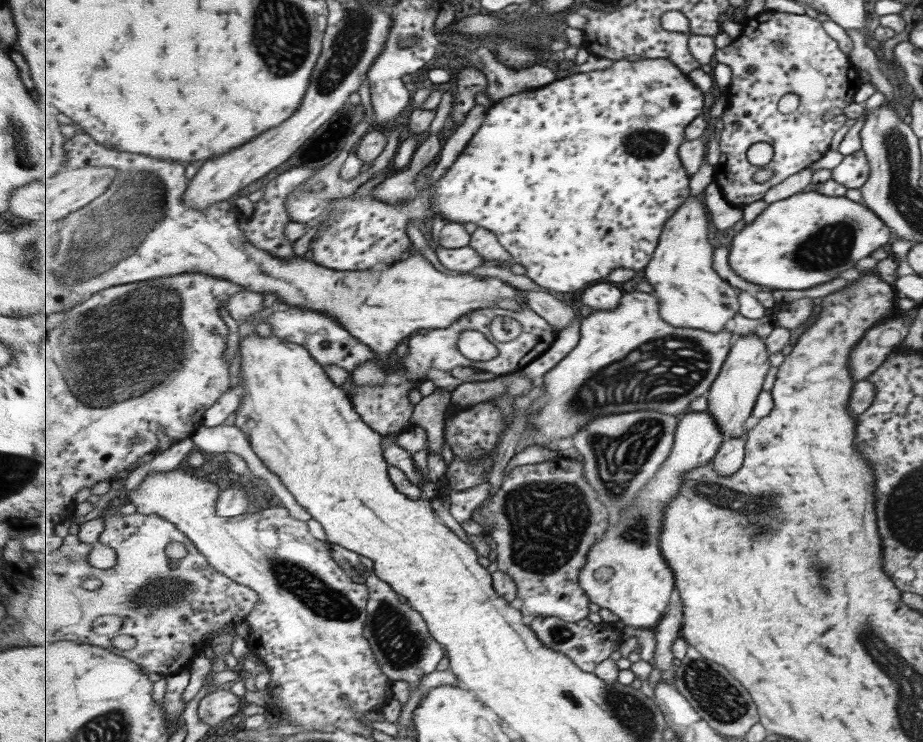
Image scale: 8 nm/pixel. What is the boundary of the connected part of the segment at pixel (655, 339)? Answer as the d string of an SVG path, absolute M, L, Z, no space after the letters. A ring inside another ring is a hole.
M633 291L629 294L625 294L622 298L622 304L613 310L598 310L591 312L588 317L583 319L582 324L582 336L579 341L579 345L571 352L571 355L563 359L562 362L559 362L559 365L553 370L550 370L546 377L543 378L543 384L545 385L545 395L548 398L546 405L538 412L533 413L529 411L529 422L527 431L525 431L519 441L517 442L517 447L522 446L523 448L531 445L541 445L549 450L557 451L559 450L559 442L563 438L573 438L574 434L578 432L579 429L582 429L585 425L588 425L589 420L597 418L597 416L607 416L607 414L621 414L621 412L635 412L635 410L657 410L657 412L664 412L665 414L681 414L685 412L691 406L691 403L695 399L709 394L711 388L714 386L715 380L719 376L719 373L722 372L723 366L726 364L727 358L730 357L730 351L732 347L731 338L733 338L733 332L730 327L723 330L721 334L711 334L705 330L683 330L683 328L675 328L675 326L669 326L661 314L659 314L659 298L655 296L655 293L651 294L647 292ZM647 374L653 378L653 382L657 384L647 384Z

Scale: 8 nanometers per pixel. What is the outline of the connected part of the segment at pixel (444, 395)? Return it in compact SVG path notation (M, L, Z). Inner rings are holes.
M436 388L434 392L419 404L415 404L409 424L424 429L428 452L440 455L443 445L443 430L446 426L448 407L453 405L452 392L445 388Z

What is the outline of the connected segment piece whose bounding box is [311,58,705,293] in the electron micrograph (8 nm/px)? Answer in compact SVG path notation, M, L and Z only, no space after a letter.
M642 58L638 61L629 61L629 59L614 61L611 67L603 70L594 70L588 73L577 72L569 78L557 79L547 86L508 96L498 103L492 104L488 109L487 117L485 117L485 122L481 125L479 132L475 133L467 148L459 155L445 176L434 184L434 189L428 185L427 189L423 189L415 200L396 202L396 204L374 198L374 194L370 193L361 199L353 198L353 194L344 196L344 198L336 198L332 202L330 210L326 212L329 218L321 223L322 225L318 228L315 239L311 243L313 260L321 266L339 271L369 270L393 265L397 261L410 257L407 255L411 250L411 238L407 235L409 220L414 220L418 224L423 222L427 216L433 218L438 213L451 223L473 222L479 227L485 227L494 232L500 243L510 252L512 263L521 264L526 269L525 275L527 277L538 286L550 291L575 293L575 290L586 289L598 281L606 280L615 268L631 268L634 271L645 270L658 249L666 222L678 212L682 204L691 195L691 176L681 159L680 148L686 141L687 126L695 121L695 118L701 116L703 110L705 110L705 94L690 79L688 74L683 73L669 59Z

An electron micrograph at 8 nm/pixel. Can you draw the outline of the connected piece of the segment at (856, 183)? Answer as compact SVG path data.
M859 148L844 156L842 161L830 170L830 178L847 188L859 188L866 182L870 168L866 155Z

